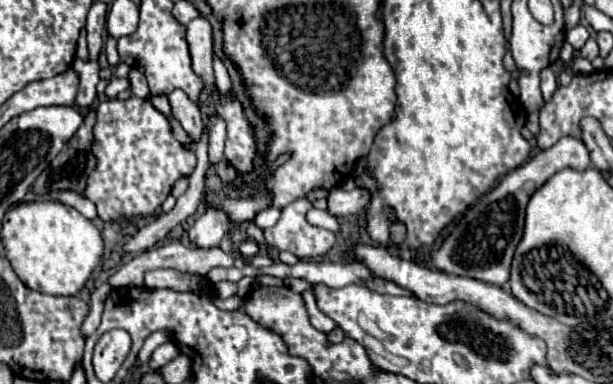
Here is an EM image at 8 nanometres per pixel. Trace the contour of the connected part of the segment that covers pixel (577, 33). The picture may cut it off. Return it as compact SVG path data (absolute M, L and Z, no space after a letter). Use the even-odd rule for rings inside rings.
M576 25L576 27L568 29L568 33L566 33L566 41L568 41L576 51L586 43L588 37L590 37L590 35L588 35L586 27L582 27L582 25Z

